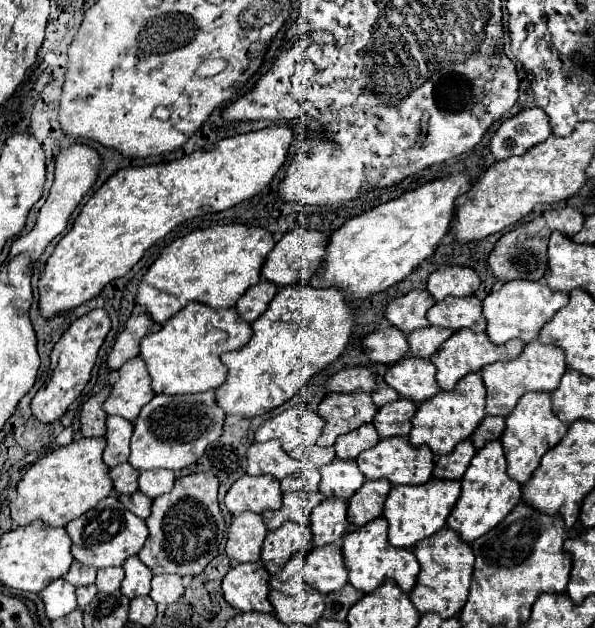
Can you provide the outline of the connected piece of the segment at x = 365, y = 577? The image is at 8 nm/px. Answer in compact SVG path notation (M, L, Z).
M378 517L362 527L358 527L356 531L348 533L342 545L344 551L344 559L346 559L346 567L348 567L348 581L364 591L364 593L372 593L376 587L380 587L386 579L394 579L402 591L410 593L418 581L418 573L420 573L420 563L414 557L414 553L410 549L394 549L388 541L388 525L384 517Z

